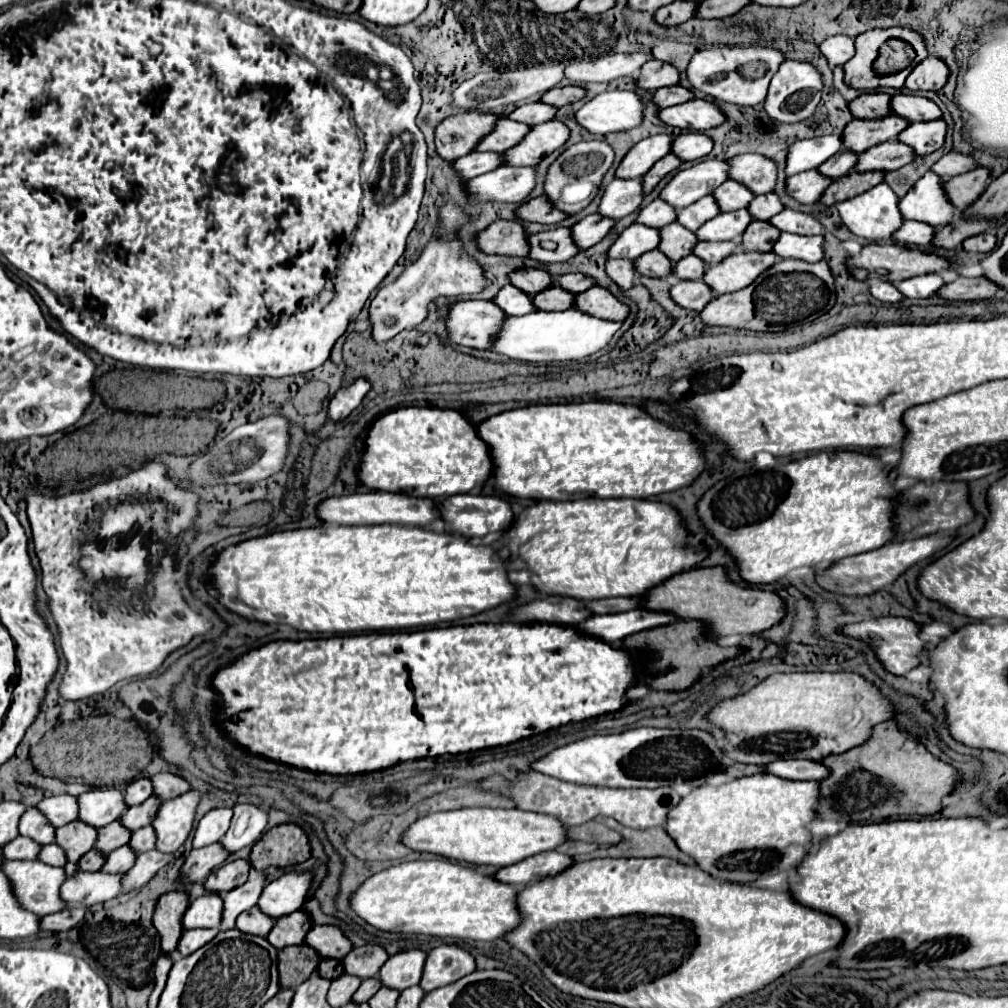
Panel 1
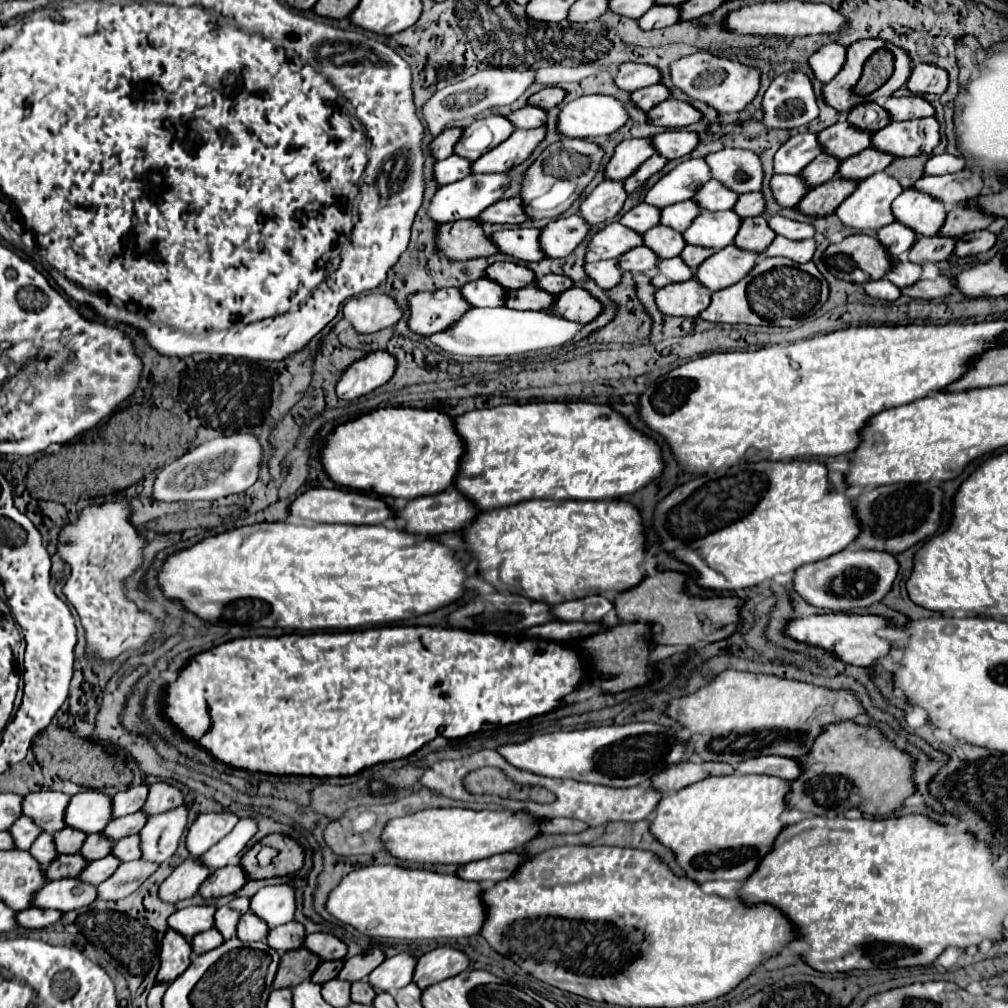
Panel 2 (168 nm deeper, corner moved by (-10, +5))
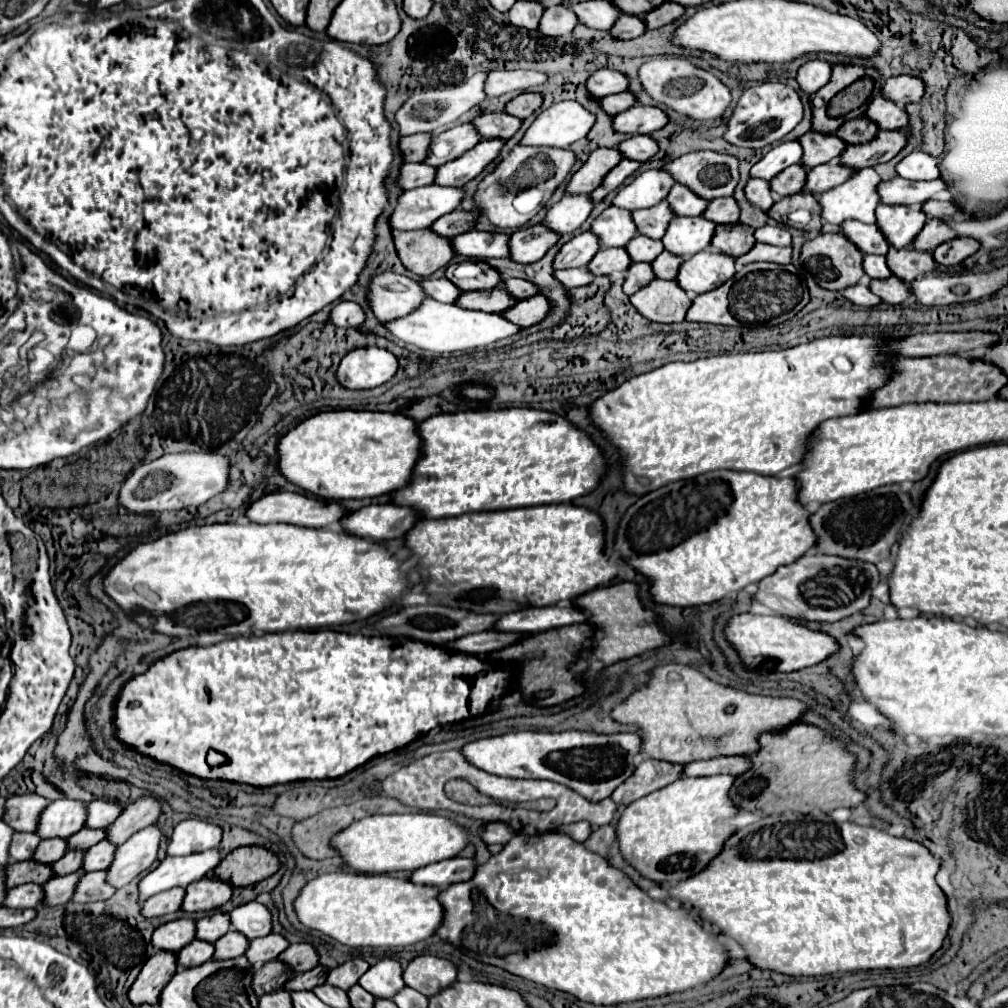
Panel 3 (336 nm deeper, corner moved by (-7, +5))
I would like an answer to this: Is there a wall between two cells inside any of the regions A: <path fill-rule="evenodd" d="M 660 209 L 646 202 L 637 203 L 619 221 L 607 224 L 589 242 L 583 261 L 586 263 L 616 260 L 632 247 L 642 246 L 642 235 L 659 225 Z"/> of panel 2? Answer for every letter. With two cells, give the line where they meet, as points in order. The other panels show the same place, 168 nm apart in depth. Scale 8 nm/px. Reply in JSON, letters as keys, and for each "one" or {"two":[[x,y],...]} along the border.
{"A":{"two":[[618,222],[628,229],[642,234]]}}

